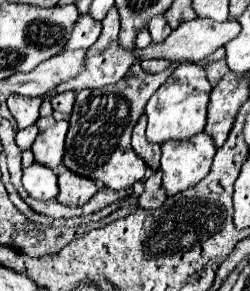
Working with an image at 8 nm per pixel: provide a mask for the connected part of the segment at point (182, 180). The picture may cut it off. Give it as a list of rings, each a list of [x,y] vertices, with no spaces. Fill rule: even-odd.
[[[200,132],[190,140],[168,140],[162,144],[162,186],[168,196],[198,184],[208,174],[214,154],[214,140],[210,140],[206,132]]]

